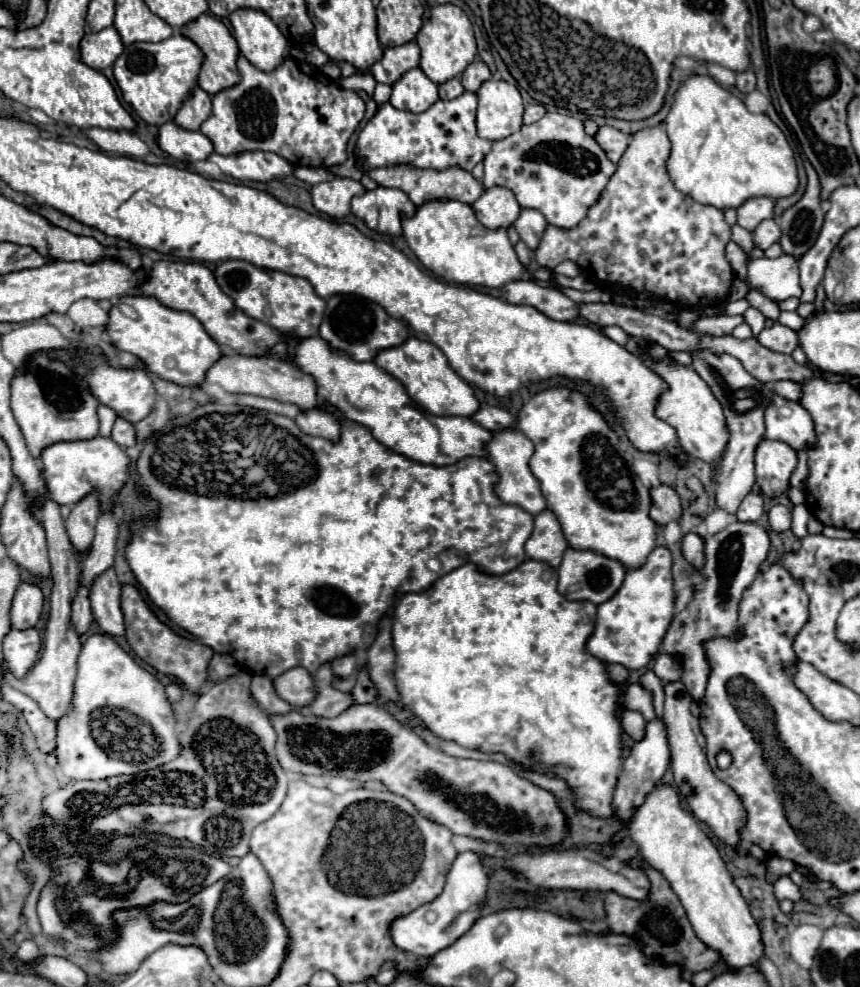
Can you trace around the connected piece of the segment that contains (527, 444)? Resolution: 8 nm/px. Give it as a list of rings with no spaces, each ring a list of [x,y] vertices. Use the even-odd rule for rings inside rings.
[[[501,430],[501,432],[493,432],[493,440],[487,444],[487,452],[489,452],[489,460],[495,464],[499,472],[499,482],[495,486],[495,492],[499,494],[499,498],[505,504],[515,504],[533,516],[543,512],[545,498],[541,494],[537,478],[529,470],[529,458],[535,452],[533,442],[525,434],[519,434],[517,430]]]

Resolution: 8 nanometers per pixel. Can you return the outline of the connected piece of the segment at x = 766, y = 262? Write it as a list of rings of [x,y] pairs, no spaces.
[[[783,254],[775,260],[771,258],[751,260],[747,280],[751,282],[753,288],[757,288],[775,302],[801,294],[797,260],[791,258],[789,254]]]

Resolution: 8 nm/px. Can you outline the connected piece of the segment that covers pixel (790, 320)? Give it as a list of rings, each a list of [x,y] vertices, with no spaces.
[[[781,312],[779,324],[787,326],[787,328],[791,328],[791,330],[795,330],[795,332],[799,332],[799,330],[805,326],[805,320],[803,320],[797,312]]]

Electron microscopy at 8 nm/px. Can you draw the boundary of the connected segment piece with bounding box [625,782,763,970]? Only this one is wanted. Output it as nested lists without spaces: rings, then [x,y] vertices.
[[[657,782],[647,794],[645,804],[635,810],[625,828],[631,840],[639,846],[645,862],[667,878],[687,910],[691,926],[699,938],[703,938],[703,942],[707,942],[707,946],[713,950],[719,950],[731,970],[747,964],[759,966],[763,944],[749,906],[739,888],[733,884],[717,846],[701,830],[695,816],[687,814],[687,810],[681,806],[679,794],[669,784]]]

